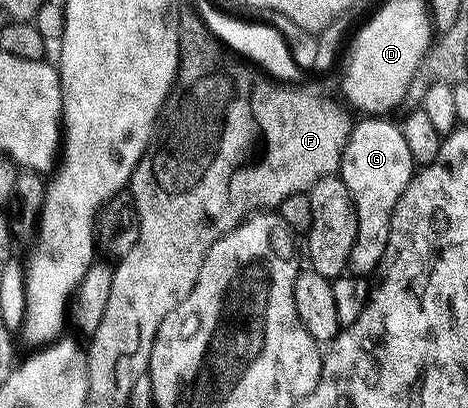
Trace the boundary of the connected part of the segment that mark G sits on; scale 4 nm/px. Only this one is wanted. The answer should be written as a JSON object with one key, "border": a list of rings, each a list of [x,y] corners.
{"border":[[[363,117],[352,126],[351,135],[343,150],[337,175],[343,179],[356,213],[356,239],[353,241],[350,270],[360,277],[367,277],[378,268],[381,257],[385,253],[385,245],[389,245],[389,229],[393,209],[397,209],[397,201],[401,201],[401,193],[409,185],[411,176],[417,170],[415,158],[409,153],[409,144],[405,141],[405,133],[398,122],[391,117]]]}

